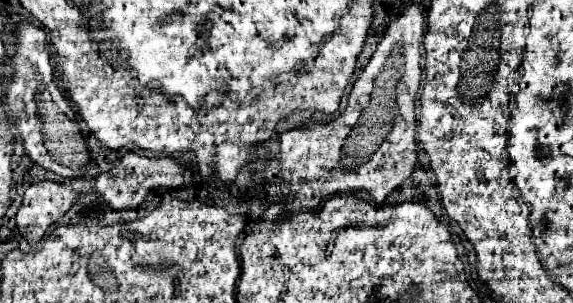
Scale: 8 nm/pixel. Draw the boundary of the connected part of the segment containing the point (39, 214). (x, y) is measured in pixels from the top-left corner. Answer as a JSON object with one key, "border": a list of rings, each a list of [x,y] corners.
{"border":[[[39,181],[33,183],[25,195],[23,203],[17,211],[17,229],[19,233],[35,245],[43,239],[49,225],[57,223],[57,219],[71,209],[73,203],[79,201],[79,195],[73,195],[67,185],[57,181]]]}

